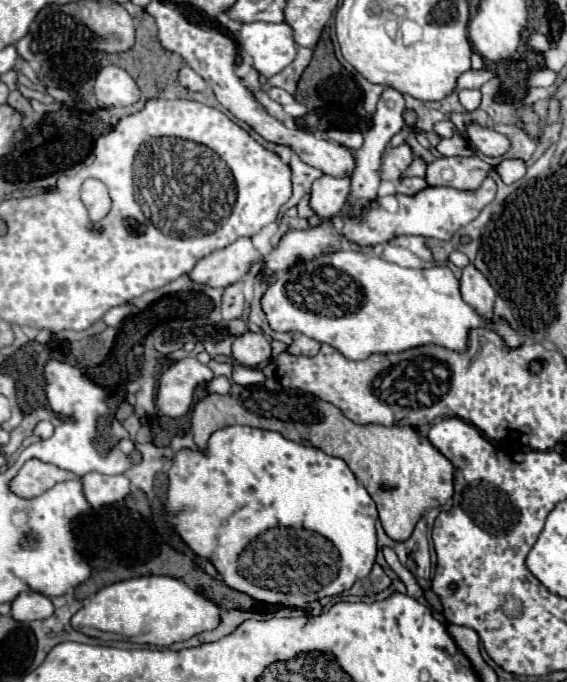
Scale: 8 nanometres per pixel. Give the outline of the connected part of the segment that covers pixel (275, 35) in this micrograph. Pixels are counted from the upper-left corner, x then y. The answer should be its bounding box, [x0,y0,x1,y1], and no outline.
[236,21,296,78]

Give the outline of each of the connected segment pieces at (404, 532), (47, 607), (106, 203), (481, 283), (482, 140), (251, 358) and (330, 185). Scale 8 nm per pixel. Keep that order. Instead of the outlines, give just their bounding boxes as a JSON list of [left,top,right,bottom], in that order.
[[192,379,454,541],[12,591,54,623],[82,179,110,221],[460,263,496,319],[466,121,510,157],[232,333,272,367],[310,175,350,219]]

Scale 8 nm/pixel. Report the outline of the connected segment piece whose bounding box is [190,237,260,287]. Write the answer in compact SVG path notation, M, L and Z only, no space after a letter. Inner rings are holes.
M240 237L228 247L204 257L192 271L190 279L210 287L228 287L250 271L250 263L260 257L250 237Z

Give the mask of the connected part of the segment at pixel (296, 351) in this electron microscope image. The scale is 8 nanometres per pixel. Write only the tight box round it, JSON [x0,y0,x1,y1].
[286,335,320,357]

